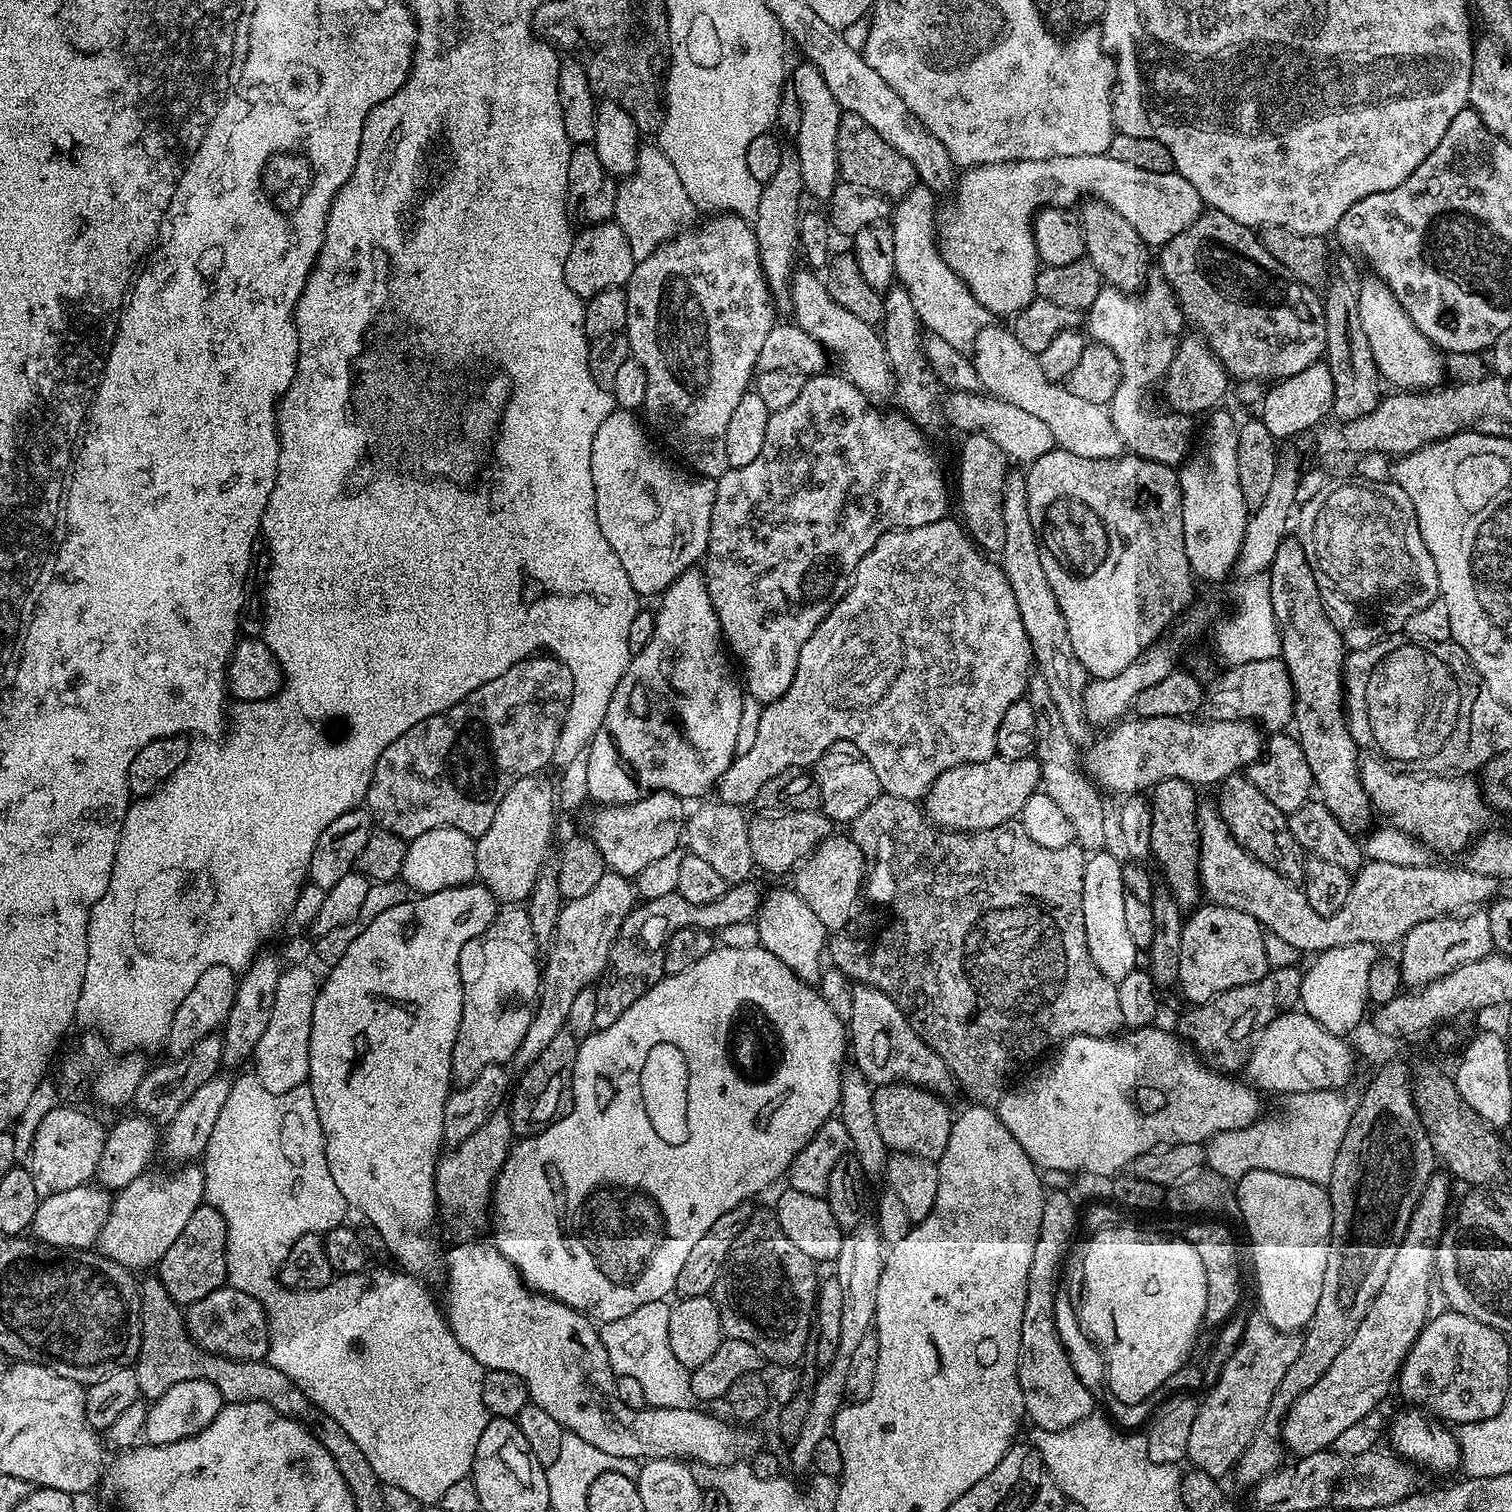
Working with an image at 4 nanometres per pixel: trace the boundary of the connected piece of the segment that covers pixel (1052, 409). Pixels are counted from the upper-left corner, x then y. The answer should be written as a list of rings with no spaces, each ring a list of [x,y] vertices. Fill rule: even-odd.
[[[992,322],[981,330],[970,347],[970,359],[981,380],[981,389],[987,395],[997,396],[1002,402],[1010,402],[1010,406],[1018,406],[1046,422],[1050,434],[1054,434],[1056,447],[1070,454],[1079,454],[1082,458],[1125,455],[1122,438],[1118,430],[1114,430],[1111,411],[1078,398],[1063,383],[1046,378],[1046,374],[1042,374],[1039,355],[1026,350],[1013,332],[1007,327],[999,328],[997,324]]]

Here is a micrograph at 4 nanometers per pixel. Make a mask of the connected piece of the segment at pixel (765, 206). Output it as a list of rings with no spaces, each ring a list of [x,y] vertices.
[[[787,142],[781,145],[782,163],[777,173],[770,178],[761,189],[758,200],[758,210],[752,218],[755,230],[755,240],[758,242],[759,260],[762,262],[764,276],[768,288],[775,301],[787,301],[790,296],[791,279],[794,275],[794,256],[799,251],[798,226],[800,225],[800,196],[804,194],[801,163],[795,143]]]

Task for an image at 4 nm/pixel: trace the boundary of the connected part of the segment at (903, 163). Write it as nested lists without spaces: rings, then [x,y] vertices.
[[[844,112],[838,122],[836,143],[836,167],[839,175],[854,186],[866,186],[885,198],[901,198],[918,183],[918,177],[910,158],[895,149],[878,130],[874,130],[858,118],[858,114]]]

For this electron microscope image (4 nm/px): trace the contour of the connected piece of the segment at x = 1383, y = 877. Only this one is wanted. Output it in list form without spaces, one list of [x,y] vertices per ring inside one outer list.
[[[1197,803],[1196,821],[1200,831],[1200,887],[1203,895],[1213,904],[1250,914],[1261,928],[1278,935],[1302,954],[1319,954],[1334,946],[1350,946],[1354,942],[1395,945],[1422,922],[1479,909],[1498,896],[1497,877],[1472,873],[1465,866],[1394,866],[1390,862],[1368,860],[1355,875],[1342,910],[1323,916],[1310,906],[1303,891],[1293,881],[1282,878],[1255,860],[1232,837],[1215,803]]]

